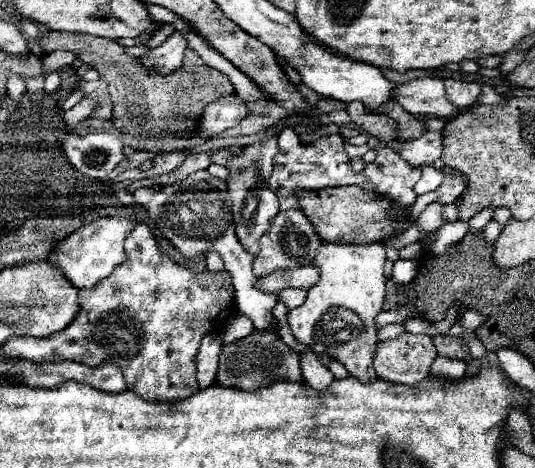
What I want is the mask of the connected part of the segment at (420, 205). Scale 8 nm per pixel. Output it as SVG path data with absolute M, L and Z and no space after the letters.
M438 159L438 161L434 163L434 167L436 167L440 173L444 173L442 185L440 185L436 191L426 193L426 195L420 195L420 197L416 199L412 205L412 209L409 209L408 219L398 222L398 229L400 229L400 231L394 236L398 236L411 223L416 221L418 213L424 211L430 203L444 203L444 205L448 205L448 203L454 203L454 201L462 195L466 183L468 183L468 177L466 177L462 171L446 171L442 159Z

